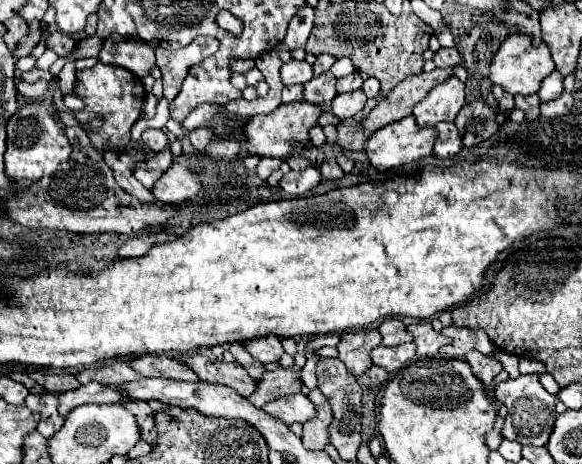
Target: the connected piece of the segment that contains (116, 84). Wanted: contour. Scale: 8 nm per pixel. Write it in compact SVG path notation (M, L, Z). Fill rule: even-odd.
M97 63L95 67L83 69L83 71L77 73L75 95L85 99L85 109L81 109L79 115L77 115L77 119L81 123L91 119L93 115L101 115L105 119L105 123L99 131L95 131L95 133L89 131L93 147L101 153L103 153L105 145L113 145L117 149L123 149L129 143L131 125L141 117L141 107L143 107L143 101L145 101L145 89L143 89L139 77L135 77L131 71L127 71L123 67Z

